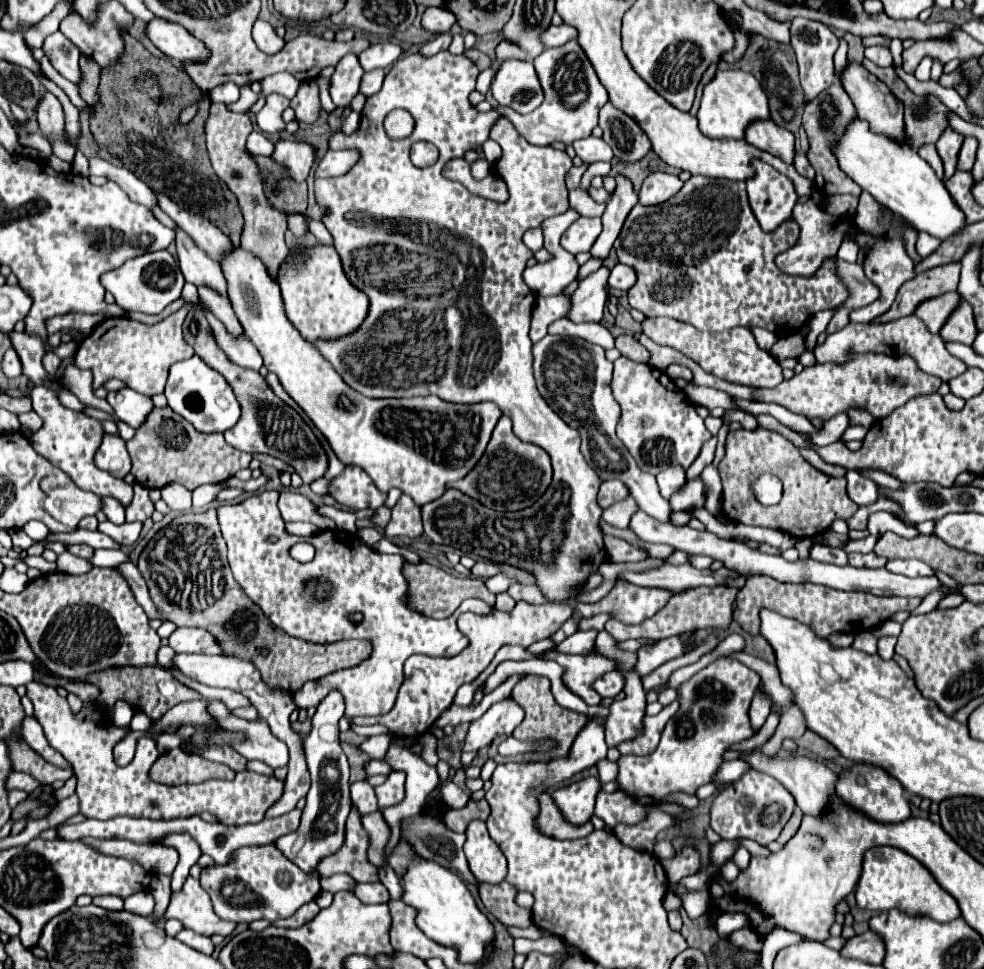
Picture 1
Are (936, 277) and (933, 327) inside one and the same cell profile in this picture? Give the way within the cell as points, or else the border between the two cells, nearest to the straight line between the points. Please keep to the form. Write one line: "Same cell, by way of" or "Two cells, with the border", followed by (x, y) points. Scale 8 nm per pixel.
Two cells, with the border (912, 314), (915, 311), (916, 305), (923, 302), (923, 300), (928, 300), (932, 297), (940, 296), (945, 292), (957, 291)

